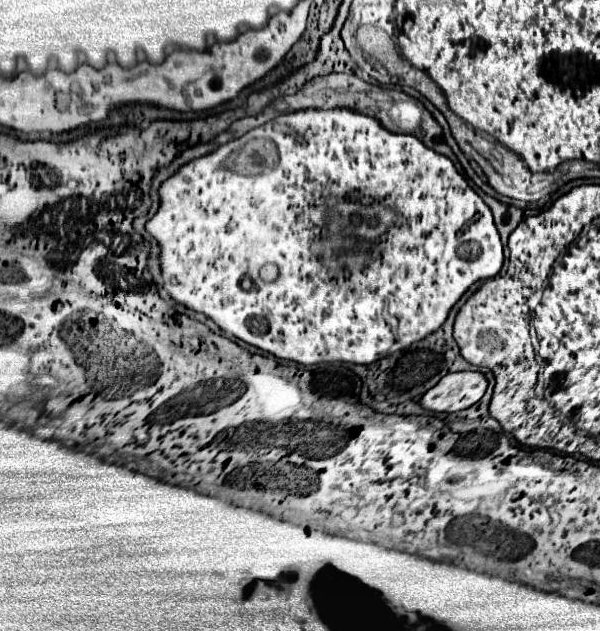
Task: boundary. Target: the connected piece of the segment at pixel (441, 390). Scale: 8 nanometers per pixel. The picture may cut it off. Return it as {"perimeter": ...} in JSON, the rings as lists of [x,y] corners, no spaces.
{"perimeter":[[[453,372],[423,394],[421,406],[431,412],[459,412],[473,406],[487,390],[481,372]]]}

